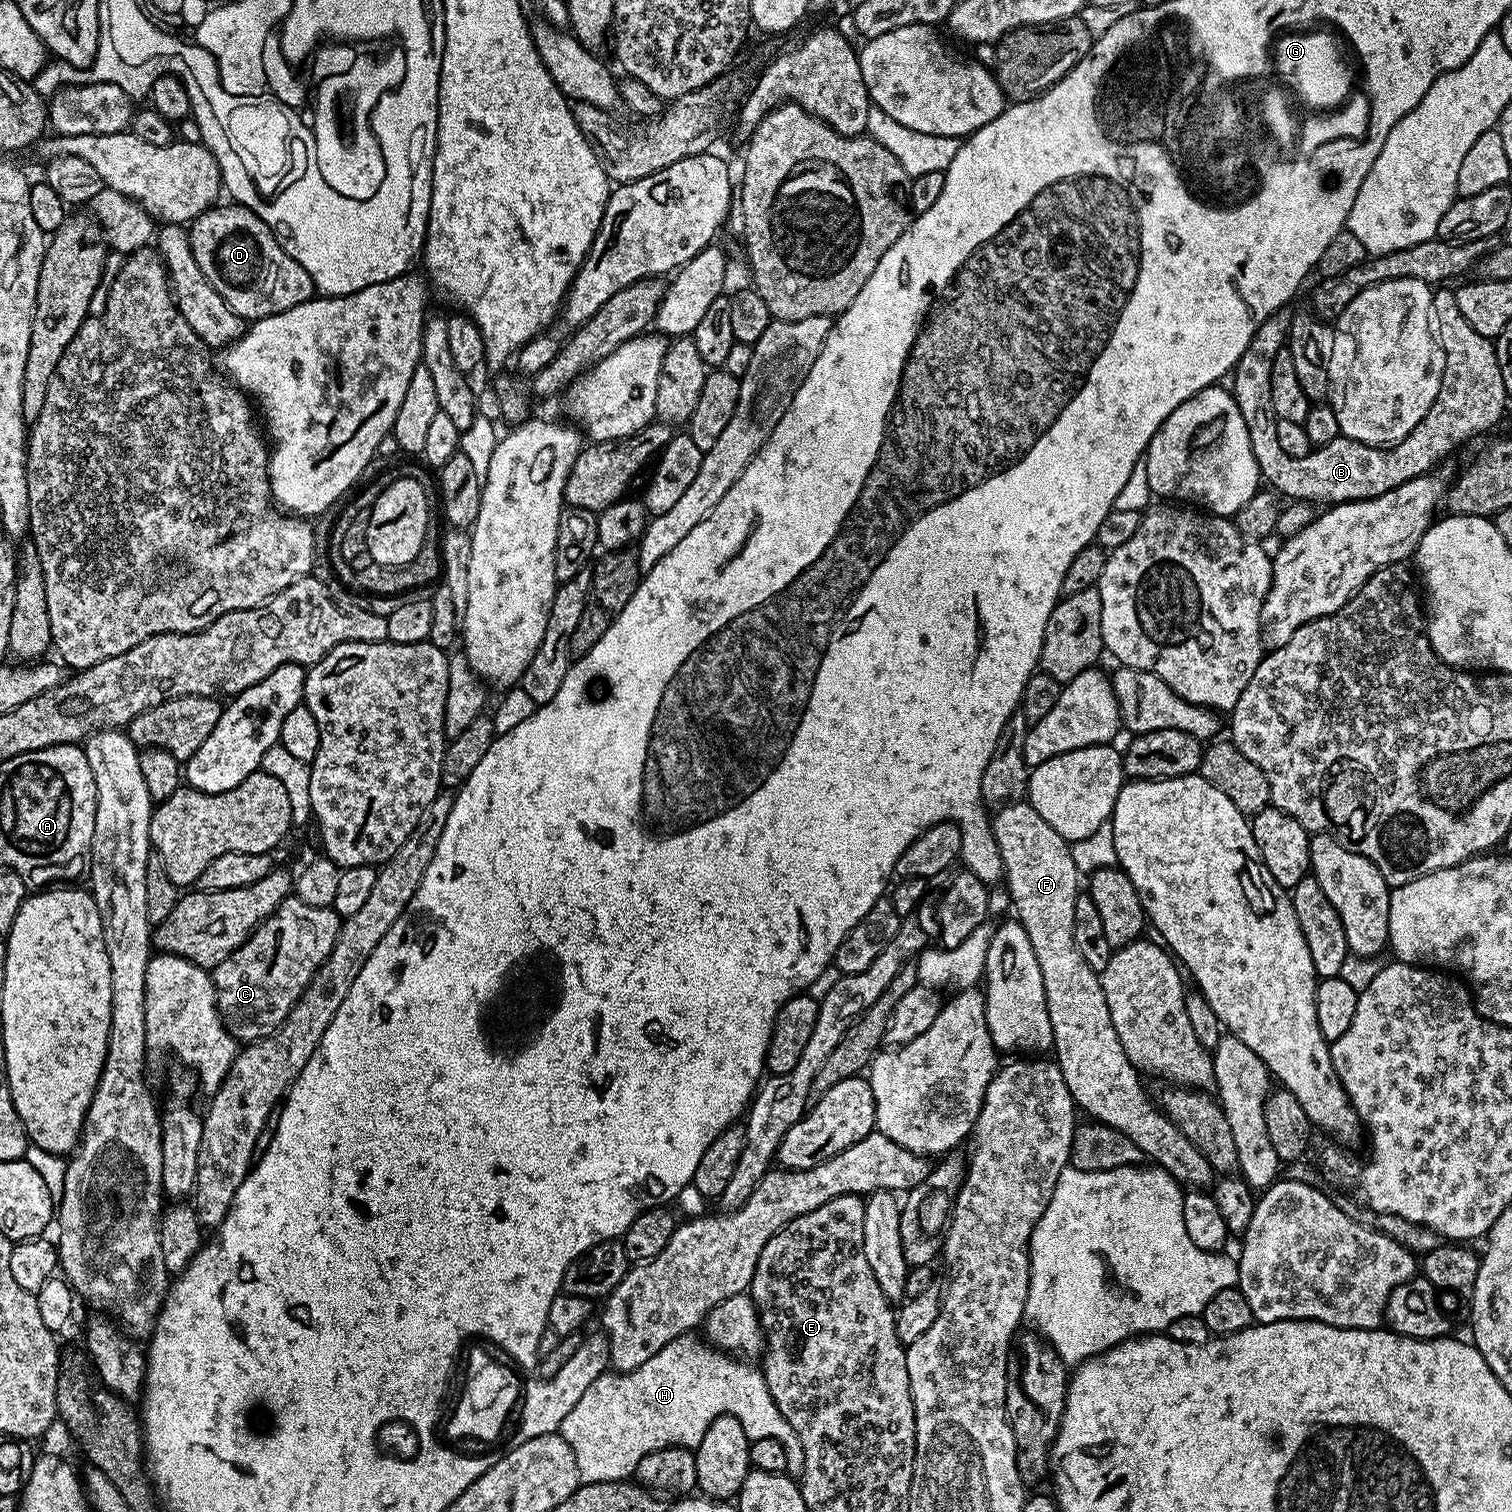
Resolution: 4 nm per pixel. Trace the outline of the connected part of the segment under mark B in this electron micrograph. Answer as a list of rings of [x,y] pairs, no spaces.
[[[1440,286],[1432,294],[1432,315],[1444,351],[1444,373],[1438,398],[1434,398],[1430,410],[1426,410],[1426,418],[1422,418],[1408,436],[1391,446],[1372,447],[1339,436],[1334,442],[1313,447],[1306,458],[1290,458],[1290,454],[1282,450],[1282,442],[1278,442],[1277,418],[1272,412],[1270,398],[1270,370],[1274,358],[1285,347],[1290,327],[1290,316],[1286,313],[1284,310],[1275,312],[1258,326],[1254,338],[1250,338],[1250,346],[1246,346],[1246,354],[1238,358],[1232,369],[1234,386],[1231,394],[1242,414],[1242,422],[1246,422],[1250,450],[1254,450],[1254,462],[1258,462],[1263,483],[1289,501],[1321,500],[1321,505],[1331,506],[1349,504],[1351,500],[1373,500],[1375,496],[1402,486],[1407,480],[1429,475],[1433,471],[1432,464],[1450,455],[1471,436],[1490,431],[1504,412],[1504,399],[1509,399],[1510,394],[1502,382],[1495,343],[1478,334],[1478,330],[1462,318],[1455,291]]]

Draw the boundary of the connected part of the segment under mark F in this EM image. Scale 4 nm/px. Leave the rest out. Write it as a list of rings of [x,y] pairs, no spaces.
[[[1028,802],[1005,803],[997,807],[995,812],[990,820],[992,833],[1002,854],[1011,907],[1015,919],[1019,920],[1030,938],[1030,946],[1034,946],[1034,958],[1038,958],[1038,966],[1042,970],[1046,1010],[1050,1014],[1052,1027],[1054,1063],[1060,1067],[1062,1078],[1077,1109],[1083,1115],[1085,1112],[1088,1115],[1085,1117],[1091,1118],[1095,1123],[1105,1124],[1126,1134],[1126,1138],[1130,1138],[1130,1142],[1134,1142],[1134,1146],[1138,1146],[1138,1150],[1142,1150],[1153,1165],[1166,1169],[1185,1189],[1211,1189],[1214,1173],[1210,1162],[1206,1162],[1206,1157],[1198,1151],[1198,1146],[1194,1146],[1194,1142],[1190,1142],[1190,1138],[1186,1138],[1186,1134],[1182,1134],[1182,1130],[1178,1130],[1178,1126],[1168,1120],[1154,1103],[1153,1097],[1151,1100],[1144,1093],[1141,1073],[1130,1062],[1130,1058],[1126,1058],[1126,1050],[1122,1050],[1122,1042],[1118,1042],[1118,1030],[1114,1030],[1114,1022],[1110,1022],[1110,1006],[1106,1006],[1100,973],[1086,966],[1086,958],[1082,958],[1082,954],[1078,954],[1078,946],[1074,946],[1074,902],[1082,888],[1082,876],[1074,866],[1069,842]]]

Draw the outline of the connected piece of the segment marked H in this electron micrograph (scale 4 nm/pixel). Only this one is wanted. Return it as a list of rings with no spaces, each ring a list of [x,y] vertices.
[[[685,1334],[677,1340],[670,1341],[650,1362],[642,1362],[632,1372],[605,1374],[599,1376],[582,1394],[578,1406],[566,1414],[560,1427],[560,1436],[570,1442],[570,1450],[574,1450],[574,1462],[578,1462],[578,1474],[586,1484],[594,1482],[614,1482],[626,1480],[636,1475],[638,1462],[646,1458],[646,1454],[654,1454],[654,1450],[663,1448],[691,1448],[695,1450],[710,1430],[710,1422],[719,1416],[733,1416],[742,1422],[742,1430],[746,1430],[749,1441],[762,1438],[774,1438],[786,1450],[786,1473],[793,1480],[800,1482],[804,1478],[804,1451],[802,1442],[786,1422],[782,1410],[770,1398],[770,1390],[764,1381],[763,1371],[759,1367],[751,1368],[751,1363],[737,1358],[719,1348],[712,1347],[699,1335]]]

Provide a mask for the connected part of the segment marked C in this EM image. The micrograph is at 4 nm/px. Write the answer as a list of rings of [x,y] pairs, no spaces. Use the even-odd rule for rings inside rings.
[[[296,895],[288,896],[260,925],[252,932],[252,937],[238,950],[226,958],[217,968],[211,969],[210,975],[216,987],[216,1001],[220,1007],[220,1017],[228,1028],[230,1035],[238,1042],[261,1040],[274,1034],[282,1026],[282,1022],[290,1014],[292,1005],[302,998],[306,986],[314,978],[314,974],[326,962],[326,958],[334,950],[336,939],[340,933],[342,918],[333,908],[308,906]]]

